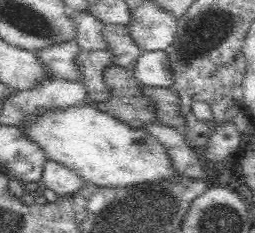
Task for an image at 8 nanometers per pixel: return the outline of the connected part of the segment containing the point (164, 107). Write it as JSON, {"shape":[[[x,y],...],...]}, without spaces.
{"shape":[[[145,87],[145,95],[156,103],[156,119],[160,123],[182,130],[184,119],[180,108],[179,94],[172,88],[150,88]]]}

